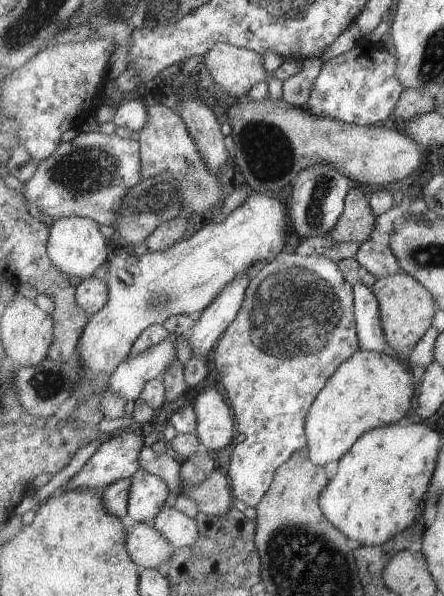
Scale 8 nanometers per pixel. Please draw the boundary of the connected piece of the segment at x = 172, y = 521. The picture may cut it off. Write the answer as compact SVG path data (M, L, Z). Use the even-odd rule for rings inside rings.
M175 506L164 507L152 526L165 534L174 548L194 546L201 537L198 521Z

